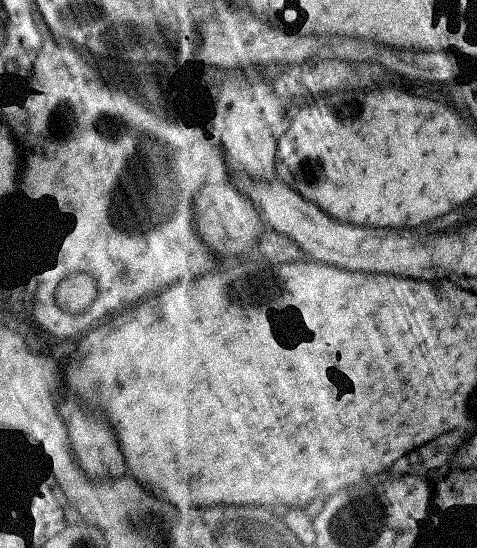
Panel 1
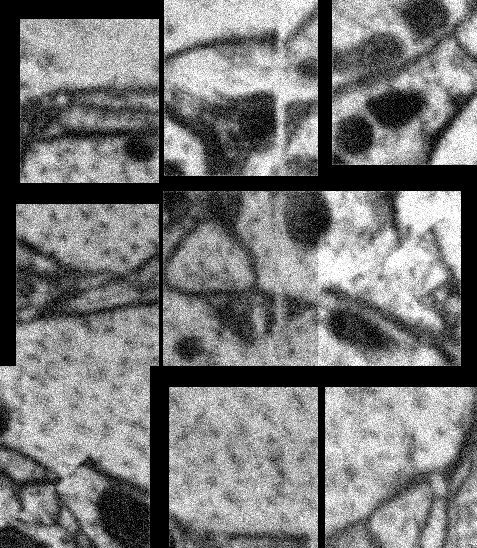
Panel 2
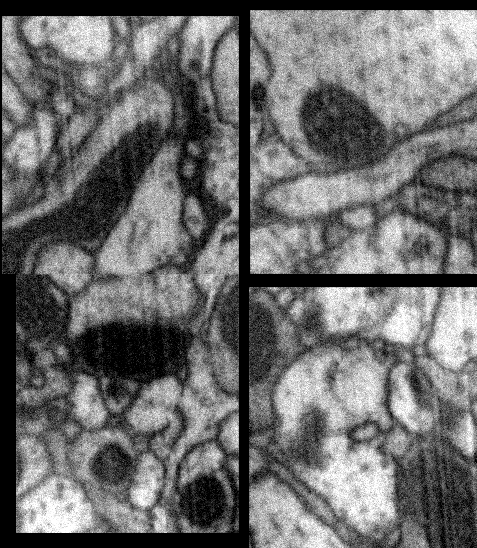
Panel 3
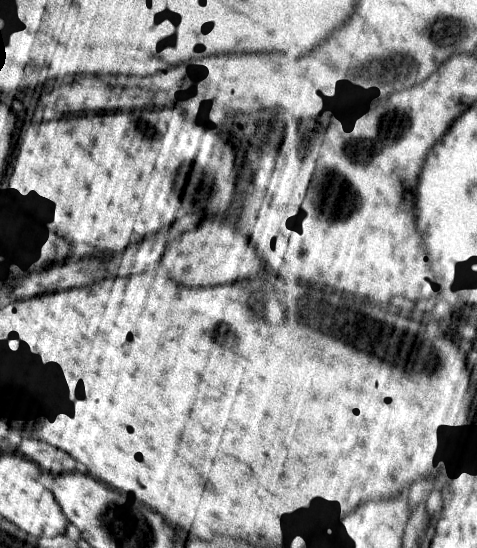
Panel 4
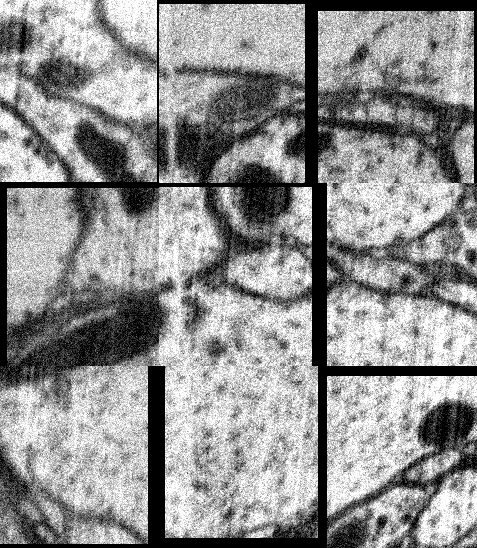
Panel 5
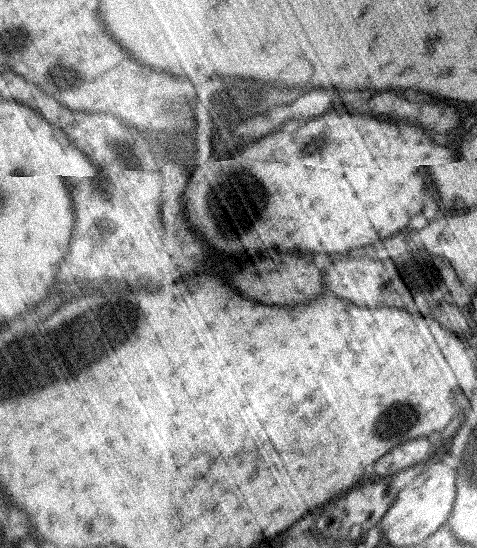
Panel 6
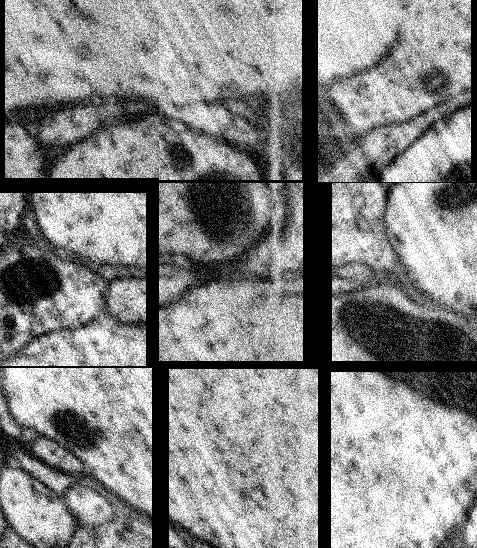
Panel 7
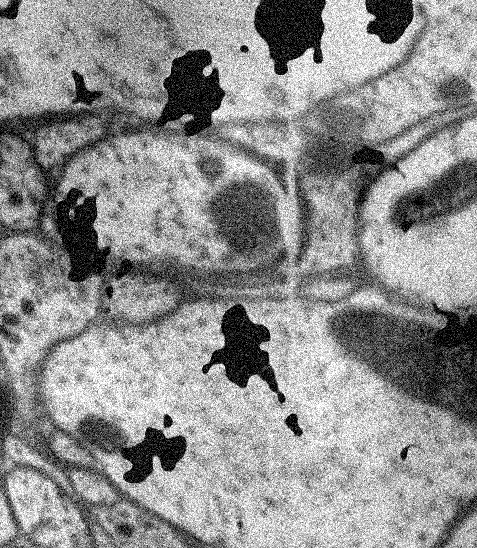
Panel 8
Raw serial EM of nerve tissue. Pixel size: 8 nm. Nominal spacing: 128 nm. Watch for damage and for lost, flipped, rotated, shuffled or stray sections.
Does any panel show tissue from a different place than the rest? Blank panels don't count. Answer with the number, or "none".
3

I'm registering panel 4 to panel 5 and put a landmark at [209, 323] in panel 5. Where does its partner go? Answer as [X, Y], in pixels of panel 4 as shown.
[260, 320]

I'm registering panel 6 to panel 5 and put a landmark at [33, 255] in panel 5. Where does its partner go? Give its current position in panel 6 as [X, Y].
[8, 252]

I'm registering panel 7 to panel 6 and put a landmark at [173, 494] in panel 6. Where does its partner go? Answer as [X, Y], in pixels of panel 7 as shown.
[295, 496]

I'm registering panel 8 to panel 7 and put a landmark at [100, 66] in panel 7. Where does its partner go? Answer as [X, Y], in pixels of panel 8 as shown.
[96, 71]

